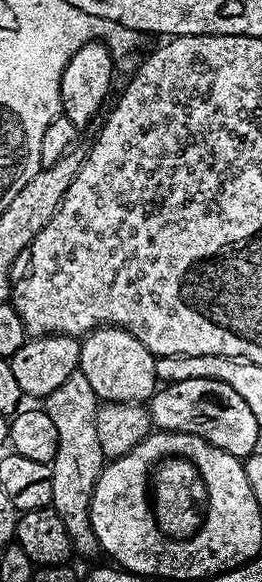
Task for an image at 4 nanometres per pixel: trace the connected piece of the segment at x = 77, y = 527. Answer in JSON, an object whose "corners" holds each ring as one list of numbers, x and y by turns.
{"corners":[[79,370,60,386,60,390,52,390,52,394,44,397,44,407,48,418,52,418,56,426,58,438,56,458,50,465,52,470,51,505,64,522,73,551,78,556,79,554,82,556,99,555,98,539,90,521,90,503,92,494,96,490,96,482,102,477,104,467,104,457,100,450,100,434,96,434,96,414,100,401,92,390,88,378,84,378,84,374]]}

